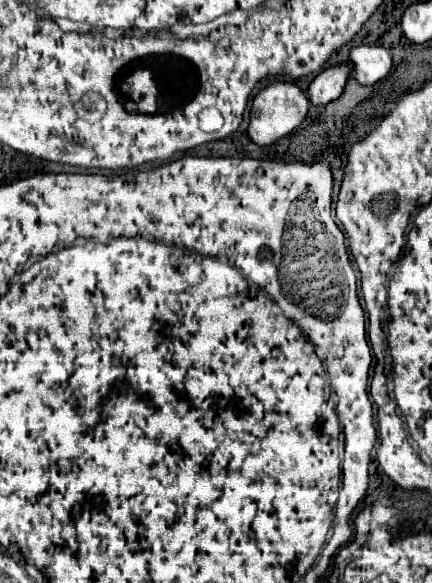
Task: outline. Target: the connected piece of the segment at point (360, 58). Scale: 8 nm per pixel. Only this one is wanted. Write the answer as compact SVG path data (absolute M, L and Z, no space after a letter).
M375 45L351 47L349 63L353 65L353 77L361 85L375 85L377 81L385 79L393 65L389 51Z

